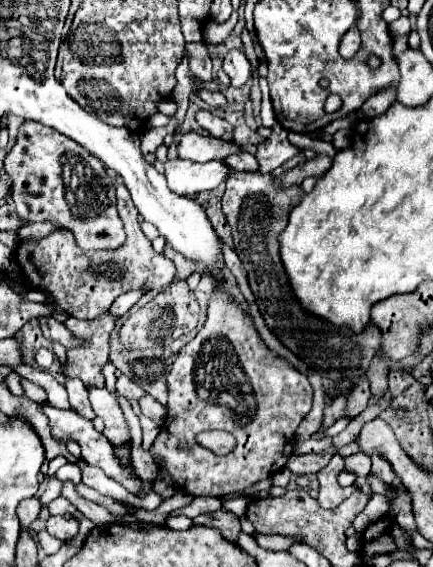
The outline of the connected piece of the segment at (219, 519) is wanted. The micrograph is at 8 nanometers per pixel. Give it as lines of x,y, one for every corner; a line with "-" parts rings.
217,510
217,512
211,512
211,514
201,514
201,516
193,518
193,524
217,528
231,542
237,542
237,534
241,532
239,518
231,512
225,512
225,510

